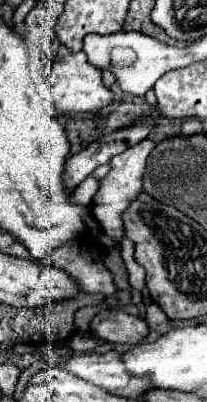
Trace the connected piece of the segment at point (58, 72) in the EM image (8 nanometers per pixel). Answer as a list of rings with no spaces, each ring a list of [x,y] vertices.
[[[70,52],[64,54],[60,62],[54,64],[52,72],[46,78],[50,90],[52,90],[52,102],[60,114],[68,112],[92,112],[92,110],[102,110],[114,102],[114,92],[104,86],[102,82],[102,70],[94,68],[84,52]]]

